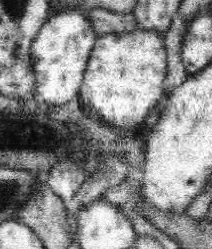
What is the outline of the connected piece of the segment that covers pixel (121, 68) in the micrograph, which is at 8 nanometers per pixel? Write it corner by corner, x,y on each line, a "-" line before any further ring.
139,28
133,33
98,37
83,75
78,98
86,110
106,125
130,130
144,122
160,101
167,76
165,35

